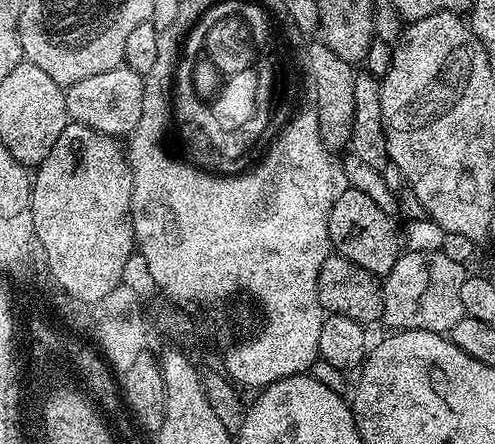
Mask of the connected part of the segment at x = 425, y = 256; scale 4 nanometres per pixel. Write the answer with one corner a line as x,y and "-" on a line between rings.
440,249
410,250
401,253
398,264
383,275
384,291
383,325
401,330
425,330
435,334
449,333
458,320
464,318
462,308
462,284
468,277
465,265
451,260

